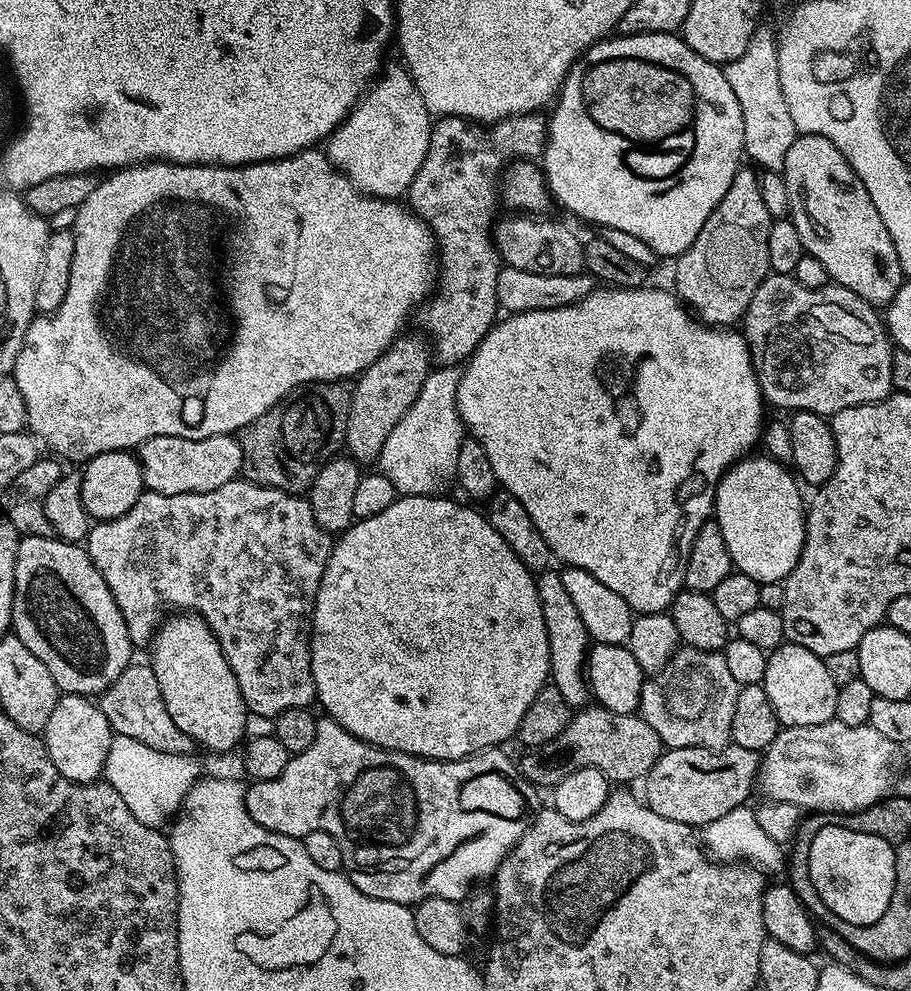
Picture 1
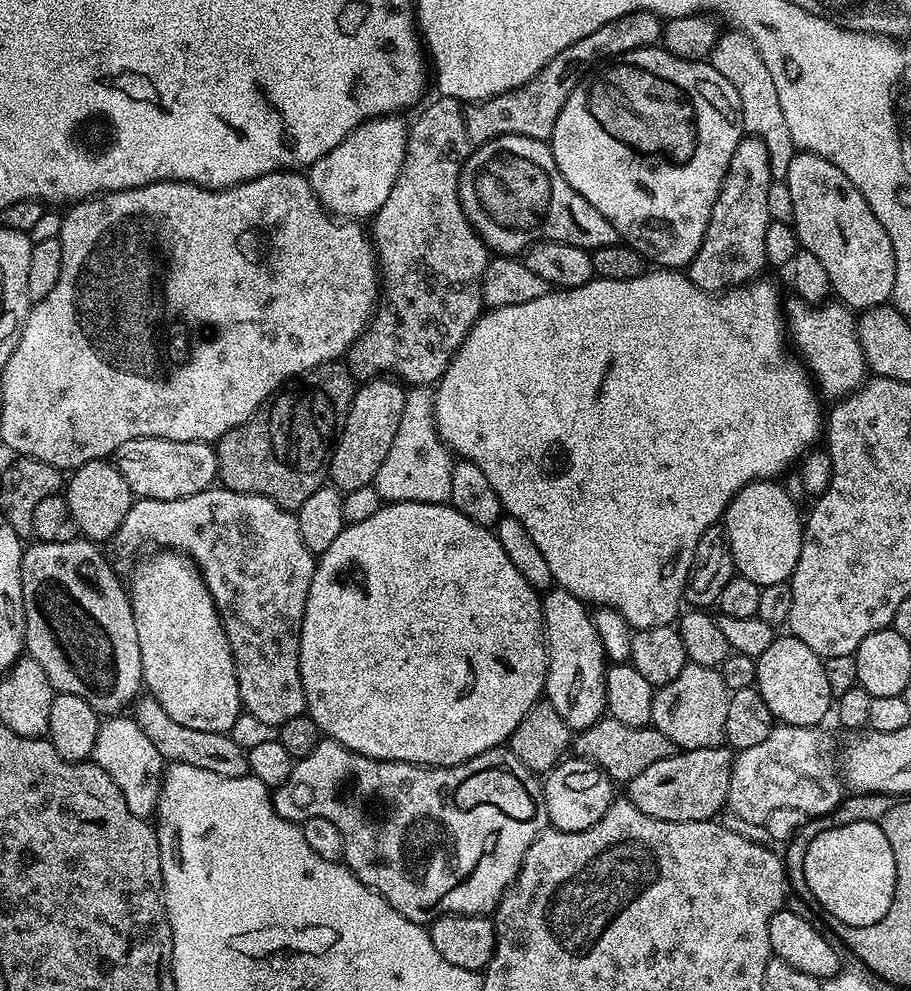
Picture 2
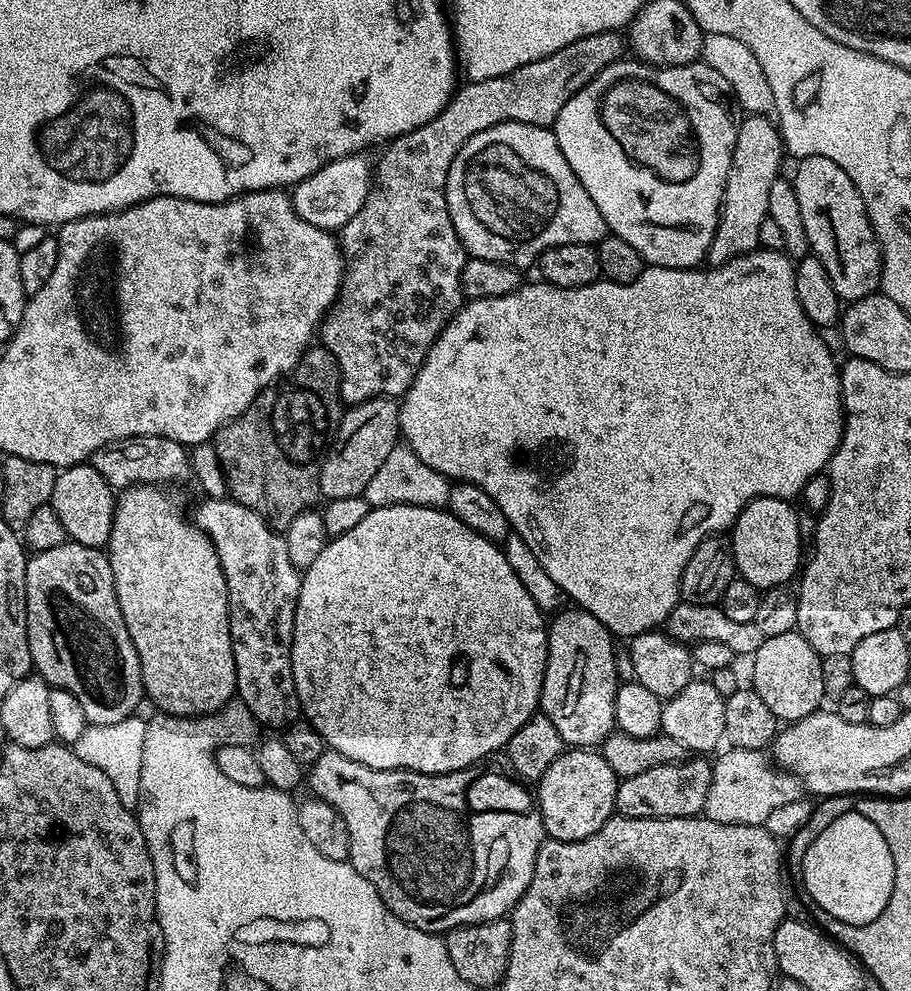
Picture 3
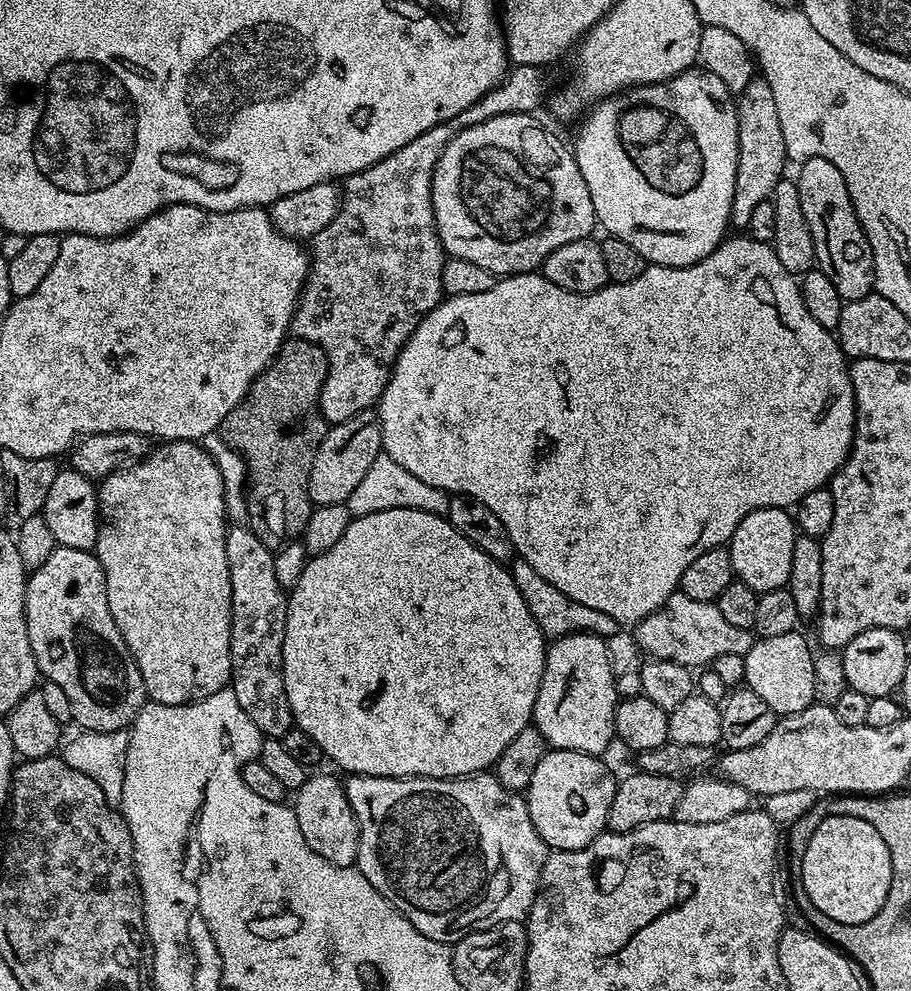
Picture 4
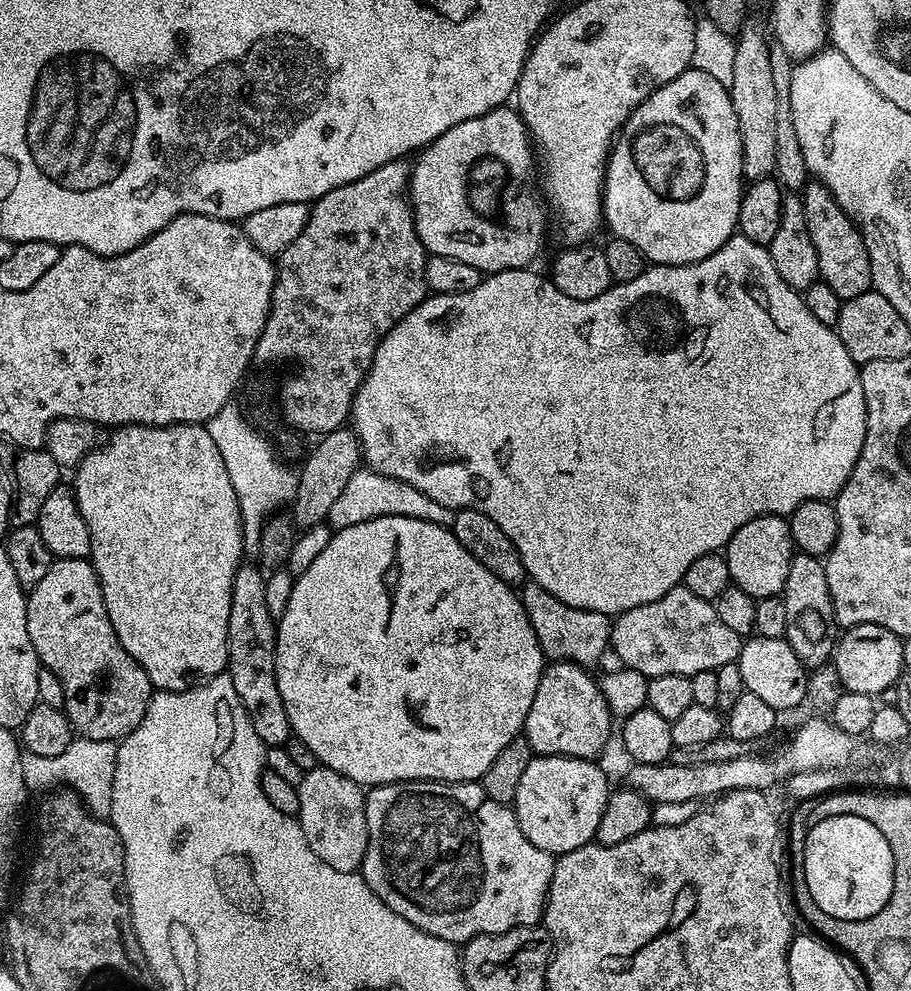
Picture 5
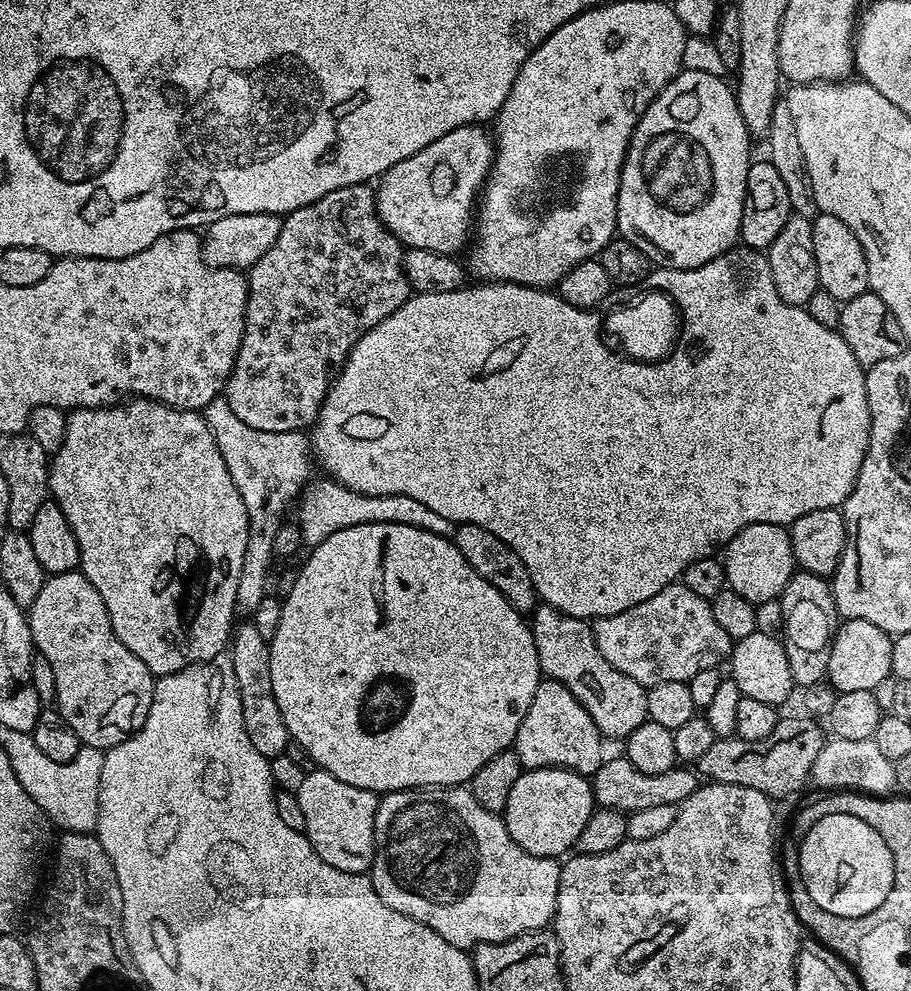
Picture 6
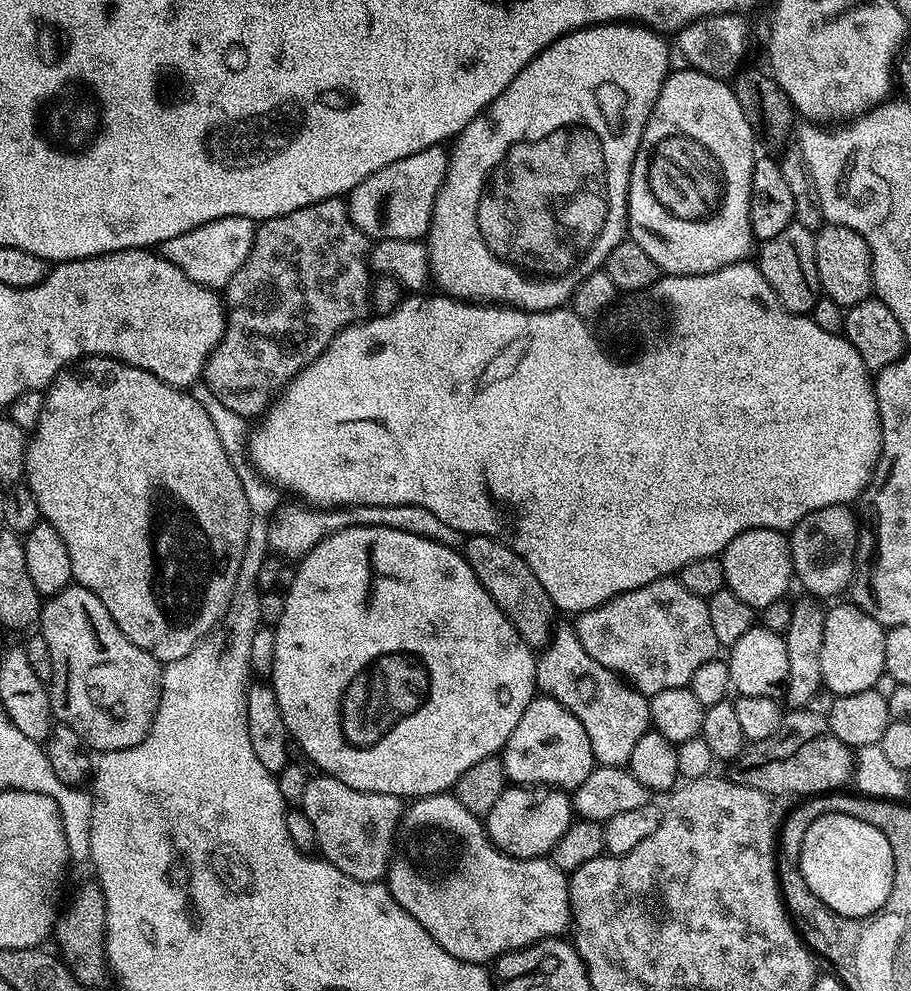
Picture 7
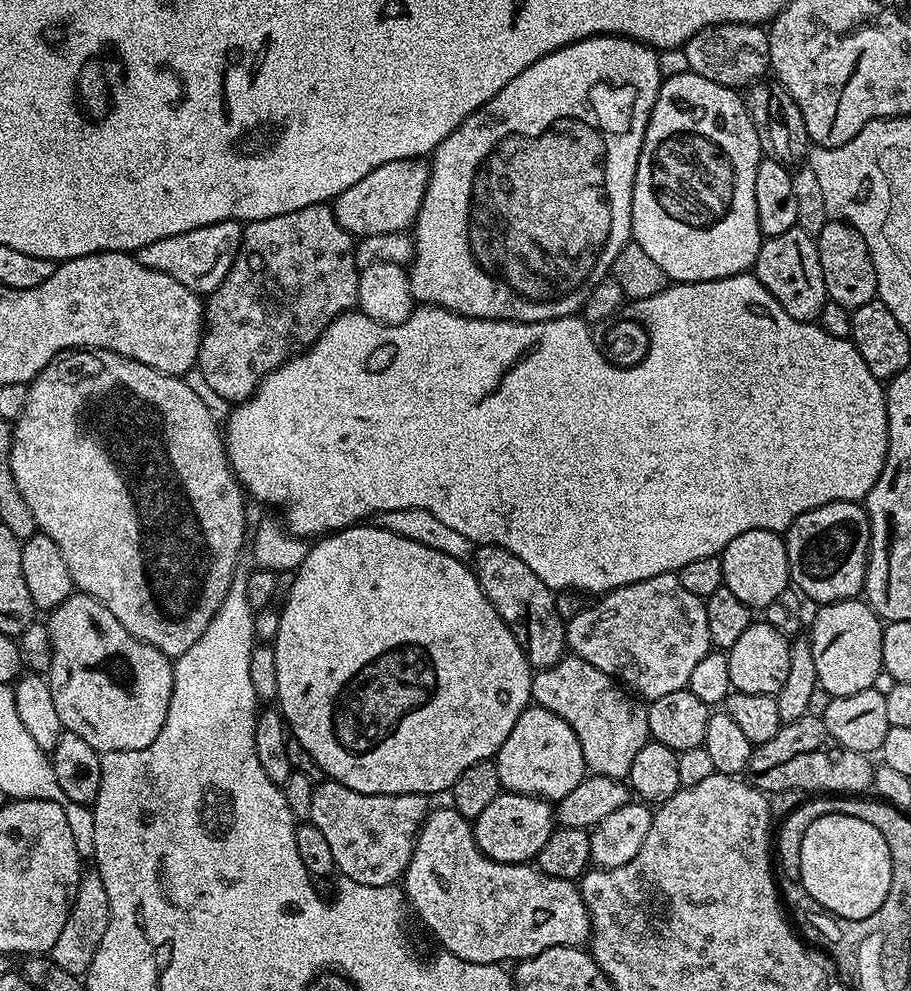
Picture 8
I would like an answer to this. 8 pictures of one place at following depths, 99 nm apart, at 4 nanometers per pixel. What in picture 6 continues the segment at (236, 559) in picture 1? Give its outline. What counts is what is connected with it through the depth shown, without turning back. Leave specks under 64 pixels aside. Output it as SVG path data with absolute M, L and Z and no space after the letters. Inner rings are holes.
M237 623L230 637L230 655L234 666L234 682L238 686L238 694L242 702L242 718L246 726L246 734L250 734L250 742L258 754L262 754L271 762L275 756L283 756L290 739L286 730L286 721L282 718L282 710L278 710L278 702L274 702L274 685L270 682L270 641L258 634L255 624Z

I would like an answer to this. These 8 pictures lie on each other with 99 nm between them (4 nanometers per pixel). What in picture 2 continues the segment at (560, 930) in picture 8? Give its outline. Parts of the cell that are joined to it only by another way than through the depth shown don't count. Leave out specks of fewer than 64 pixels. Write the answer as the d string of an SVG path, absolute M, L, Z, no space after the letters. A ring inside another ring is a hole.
M322 738L306 758L295 761L290 778L282 782L282 786L272 792L272 805L282 818L293 822L303 822L310 818L330 818L334 826L338 826L338 834L342 834L344 843L343 863L359 878L359 880L379 894L398 914L410 918L415 924L431 925L439 916L482 916L495 913L496 905L503 898L505 890L516 883L516 875L522 866L522 858L526 858L526 850L540 837L540 833L549 827L548 811L544 808L544 785L507 747L491 748L474 758L449 768L429 768L419 764L407 764L397 760L375 760L369 756L358 754L336 740Z

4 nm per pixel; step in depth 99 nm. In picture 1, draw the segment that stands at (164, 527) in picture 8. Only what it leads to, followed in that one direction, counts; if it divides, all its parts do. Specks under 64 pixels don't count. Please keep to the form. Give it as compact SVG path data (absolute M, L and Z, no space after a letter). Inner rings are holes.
M172 614L161 623L151 641L150 663L166 711L174 718L174 726L197 745L212 752L228 752L245 739L250 713L238 690L234 670L226 662L224 652L208 623L195 614Z

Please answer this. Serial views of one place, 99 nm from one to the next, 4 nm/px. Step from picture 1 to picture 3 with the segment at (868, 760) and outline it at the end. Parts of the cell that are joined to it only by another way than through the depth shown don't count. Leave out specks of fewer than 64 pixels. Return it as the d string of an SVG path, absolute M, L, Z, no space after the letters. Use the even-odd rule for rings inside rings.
M729 747L727 751L721 751L715 757L717 760L711 761L710 791L706 793L706 802L702 811L707 819L723 824L763 826L766 818L770 818L770 813L778 810L778 806L786 806L786 802L801 799L800 781L791 772L786 772L773 763L763 751L734 747Z

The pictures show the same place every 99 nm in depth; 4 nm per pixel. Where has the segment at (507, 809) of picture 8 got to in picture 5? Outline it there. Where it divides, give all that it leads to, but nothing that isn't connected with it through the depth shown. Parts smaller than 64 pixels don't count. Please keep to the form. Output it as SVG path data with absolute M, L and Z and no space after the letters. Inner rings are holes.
M533 755L530 766L522 773L514 811L522 834L526 834L538 850L559 854L578 850L595 841L610 791L608 776L598 765L573 756Z

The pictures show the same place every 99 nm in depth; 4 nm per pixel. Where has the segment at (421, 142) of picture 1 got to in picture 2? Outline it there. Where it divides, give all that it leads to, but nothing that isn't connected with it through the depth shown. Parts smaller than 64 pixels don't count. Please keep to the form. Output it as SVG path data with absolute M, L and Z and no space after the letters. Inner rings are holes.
M393 114L375 116L374 119L367 120L356 127L342 142L338 142L338 146L334 146L330 154L318 158L318 162L310 165L306 175L314 194L320 199L320 204L325 210L337 218L347 218L353 222L364 222L375 216L382 202L386 202L386 197L390 195L390 190L393 189L394 182L402 170L402 162L406 158L409 125L403 124L400 119L399 115Z

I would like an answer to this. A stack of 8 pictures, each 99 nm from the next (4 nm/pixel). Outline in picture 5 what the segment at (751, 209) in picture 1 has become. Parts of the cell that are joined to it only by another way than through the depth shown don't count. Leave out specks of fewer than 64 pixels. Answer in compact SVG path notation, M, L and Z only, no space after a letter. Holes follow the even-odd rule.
M751 26L745 27L743 31L735 37L736 49L734 50L734 82L730 85L732 101L734 102L734 114L738 114L738 130L742 138L742 170L744 171L744 180L751 182L753 180L762 180L771 177L775 173L775 155L777 153L777 91L774 90L773 73L770 71L770 43L769 37L764 37L762 33Z

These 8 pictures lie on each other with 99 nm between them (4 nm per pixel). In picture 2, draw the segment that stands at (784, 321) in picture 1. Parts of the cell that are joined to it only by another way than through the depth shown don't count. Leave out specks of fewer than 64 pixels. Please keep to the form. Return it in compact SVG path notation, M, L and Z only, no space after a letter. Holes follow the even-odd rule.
M797 298L789 301L786 304L786 328L790 333L791 343L804 367L808 369L819 395L824 398L843 398L855 392L864 383L870 369L858 342L857 317L853 309L839 302L808 304Z

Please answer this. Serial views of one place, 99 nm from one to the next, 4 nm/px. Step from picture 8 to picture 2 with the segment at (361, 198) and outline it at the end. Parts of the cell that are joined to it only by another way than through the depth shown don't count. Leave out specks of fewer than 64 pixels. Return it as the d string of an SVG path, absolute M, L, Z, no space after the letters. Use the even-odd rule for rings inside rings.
M518 134L499 136L493 140L486 141L481 148L474 150L474 154L470 154L470 158L460 170L460 205L466 214L466 218L474 226L474 230L484 239L484 245L493 253L501 256L519 257L521 254L527 252L533 244L541 242L569 244L570 246L578 246L579 248L591 250L593 248L601 248L602 246L610 246L617 243L618 240L616 231L610 226L608 219L602 214L598 214L598 210L594 210L594 206L590 206L590 202L586 202L586 198L582 198L582 194L578 194L574 190L574 186L570 186L570 182L566 182L566 178L562 178L562 170L558 170L558 162L554 162L551 143L539 140L538 138L526 138Z

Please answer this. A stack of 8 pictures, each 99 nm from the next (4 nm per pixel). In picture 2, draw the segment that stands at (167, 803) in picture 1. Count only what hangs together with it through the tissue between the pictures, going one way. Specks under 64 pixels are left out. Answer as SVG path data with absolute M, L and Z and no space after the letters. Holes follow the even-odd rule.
M128 714L109 715L98 730L91 759L114 778L114 786L122 790L122 798L126 798L126 806L130 806L130 814L148 818L155 813L166 761L154 750L154 742L142 734L142 726L138 726L135 718Z

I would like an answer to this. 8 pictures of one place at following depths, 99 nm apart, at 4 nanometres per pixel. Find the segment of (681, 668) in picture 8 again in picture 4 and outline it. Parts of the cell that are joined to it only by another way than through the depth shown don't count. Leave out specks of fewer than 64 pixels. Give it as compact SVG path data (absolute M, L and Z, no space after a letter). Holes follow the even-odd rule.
M679 590L666 598L666 602L661 608L654 610L654 614L642 618L635 625L634 632L636 644L645 652L645 657L673 660L693 670L711 665L712 660L722 658L722 654L744 656L754 643L753 629L733 626L719 612L714 602L698 602L694 598L686 598L686 594Z

